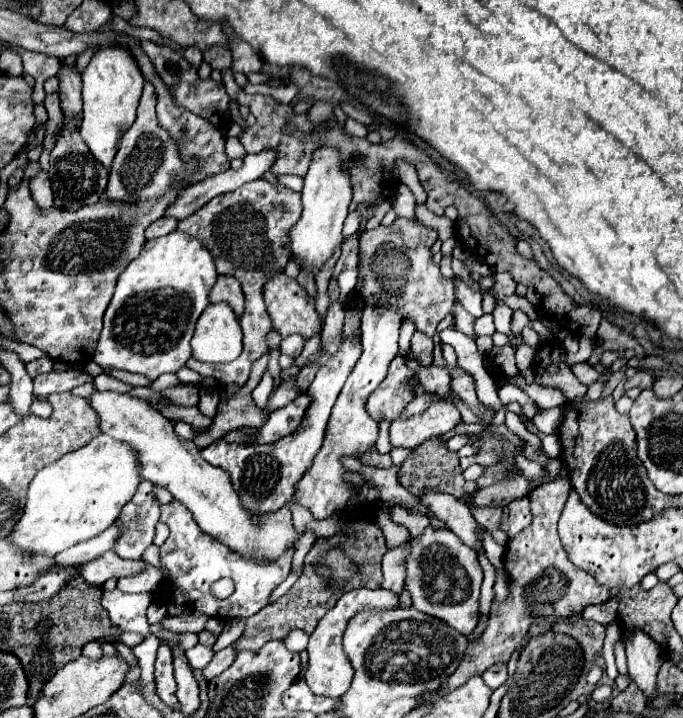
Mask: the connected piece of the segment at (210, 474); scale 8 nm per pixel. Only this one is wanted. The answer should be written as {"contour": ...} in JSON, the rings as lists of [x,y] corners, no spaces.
{"contour":[[[98,390],[90,394],[88,402],[98,414],[100,430],[120,442],[130,444],[136,450],[142,480],[166,488],[192,512],[194,520],[206,534],[256,560],[276,560],[288,546],[294,546],[300,534],[292,526],[290,506],[284,506],[282,510],[264,516],[262,520],[252,518],[250,512],[242,508],[238,494],[232,490],[228,472],[202,460],[194,442],[176,436],[172,428],[174,424],[154,408],[148,408],[148,402],[130,394]]]}

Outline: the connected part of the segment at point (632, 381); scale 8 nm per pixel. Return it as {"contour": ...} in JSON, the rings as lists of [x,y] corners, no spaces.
{"contour":[[[638,370],[636,372],[636,376],[632,376],[632,378],[628,378],[626,380],[626,390],[630,390],[630,388],[642,388],[642,390],[646,390],[646,388],[652,388],[652,384],[654,384],[654,380],[652,380],[652,376],[650,374],[646,374],[646,372],[642,372],[642,370]]]}

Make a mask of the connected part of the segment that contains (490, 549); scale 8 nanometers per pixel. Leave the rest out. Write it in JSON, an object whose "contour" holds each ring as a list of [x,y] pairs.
{"contour":[[[485,529],[485,535],[483,540],[483,547],[486,552],[486,555],[490,563],[496,569],[504,568],[504,552],[506,551],[505,547],[500,546],[491,536],[487,529]]]}

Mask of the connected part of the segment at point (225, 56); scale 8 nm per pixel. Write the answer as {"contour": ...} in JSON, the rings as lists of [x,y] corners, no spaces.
{"contour":[[[210,46],[210,48],[206,48],[204,50],[204,60],[216,70],[232,68],[232,54],[230,54],[230,48],[226,48],[226,46]]]}

